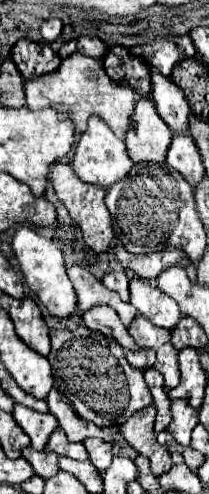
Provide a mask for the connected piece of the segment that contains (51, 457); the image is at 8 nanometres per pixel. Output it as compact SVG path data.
M31 446L23 448L23 458L33 466L35 474L41 478L51 478L57 474L57 454L55 452L39 452Z

